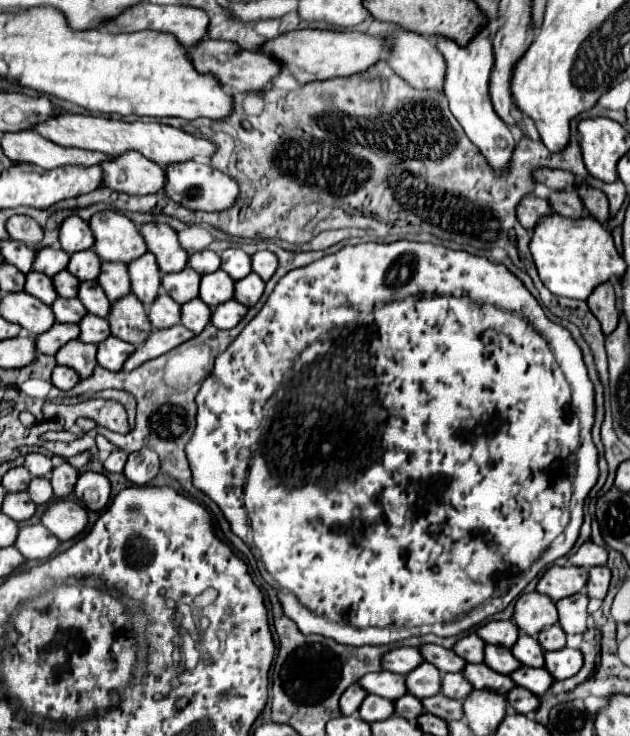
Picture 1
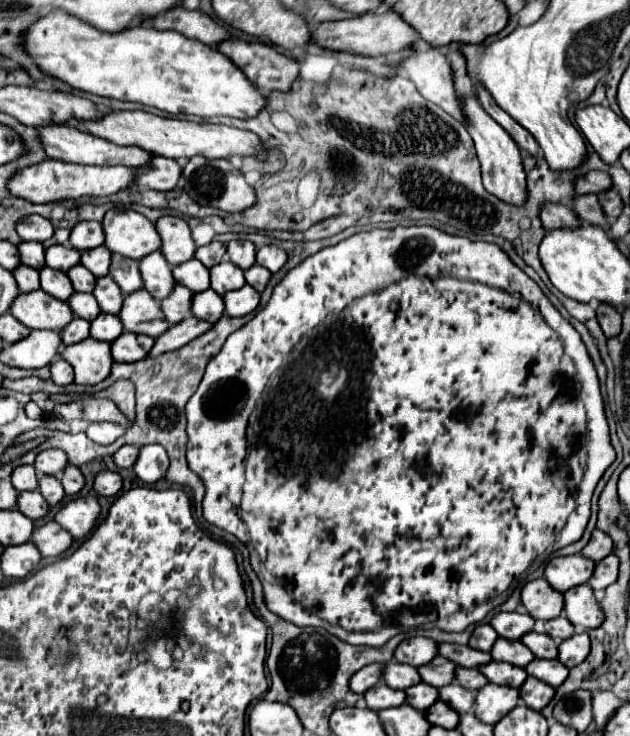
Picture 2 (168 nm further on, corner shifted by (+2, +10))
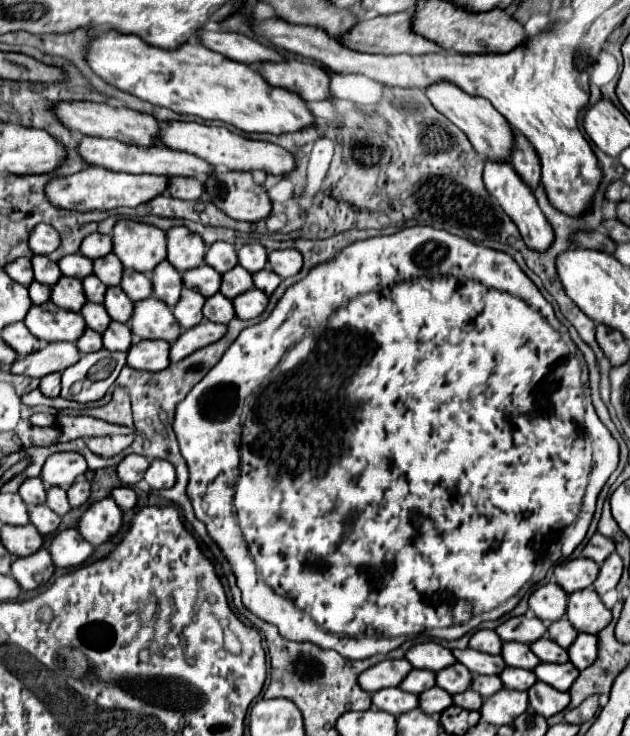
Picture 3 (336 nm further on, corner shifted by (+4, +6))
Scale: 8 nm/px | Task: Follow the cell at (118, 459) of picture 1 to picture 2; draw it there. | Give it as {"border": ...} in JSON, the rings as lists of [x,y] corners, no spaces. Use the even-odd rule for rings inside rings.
{"border":[[[121,447],[121,449],[117,449],[117,453],[113,455],[113,461],[115,461],[117,467],[129,469],[129,467],[135,463],[137,453],[139,453],[139,447]]]}

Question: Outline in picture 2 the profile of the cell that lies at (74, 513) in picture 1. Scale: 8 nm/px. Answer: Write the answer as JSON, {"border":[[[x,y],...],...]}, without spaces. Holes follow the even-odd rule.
{"border":[[[93,495],[75,497],[63,505],[63,509],[55,515],[55,521],[73,537],[85,537],[95,525],[99,511],[101,507]]]}

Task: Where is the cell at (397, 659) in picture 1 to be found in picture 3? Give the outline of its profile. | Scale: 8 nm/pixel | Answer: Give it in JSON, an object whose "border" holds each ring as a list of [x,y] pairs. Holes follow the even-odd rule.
{"border":[[[427,641],[427,643],[417,643],[413,645],[407,655],[405,655],[413,667],[417,669],[431,669],[431,671],[441,671],[453,663],[457,663],[457,659],[453,657],[451,649],[441,647],[439,643]]]}

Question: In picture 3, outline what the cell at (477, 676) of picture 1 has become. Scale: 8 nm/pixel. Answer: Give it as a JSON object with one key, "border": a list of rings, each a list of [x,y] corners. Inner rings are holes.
{"border":[[[507,667],[499,677],[501,677],[501,681],[503,681],[503,685],[507,689],[517,689],[517,691],[527,691],[537,681],[537,677],[535,677],[533,671],[515,669],[515,667]]]}

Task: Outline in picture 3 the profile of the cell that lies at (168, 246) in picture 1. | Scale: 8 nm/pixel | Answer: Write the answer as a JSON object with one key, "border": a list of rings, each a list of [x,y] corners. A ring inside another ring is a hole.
{"border":[[[173,227],[167,231],[167,261],[171,265],[175,265],[175,269],[179,269],[181,273],[199,267],[205,261],[205,243],[201,239],[201,235],[191,233],[187,227]]]}

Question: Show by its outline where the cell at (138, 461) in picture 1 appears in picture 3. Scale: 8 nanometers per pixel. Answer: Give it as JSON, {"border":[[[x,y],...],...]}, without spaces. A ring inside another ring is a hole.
{"border":[[[155,459],[145,473],[145,481],[151,489],[169,489],[175,485],[175,469],[169,461]]]}

